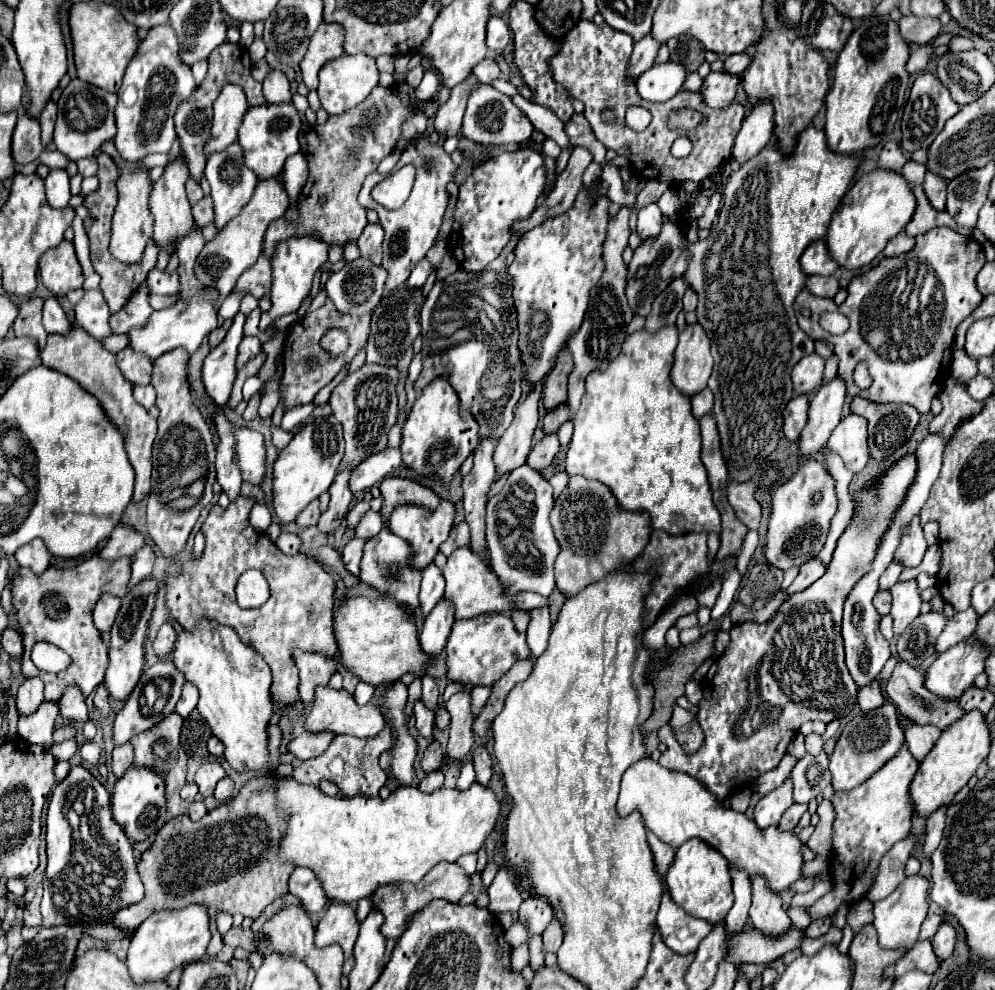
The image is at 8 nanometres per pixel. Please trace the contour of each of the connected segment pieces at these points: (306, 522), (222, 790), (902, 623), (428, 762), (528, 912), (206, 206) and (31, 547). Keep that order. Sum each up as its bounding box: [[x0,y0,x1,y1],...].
[[297,500,319,528],[213,776,233,802],[891,580,921,636],[421,740,443,772],[519,896,551,934],[193,196,215,226],[15,538,51,574]]

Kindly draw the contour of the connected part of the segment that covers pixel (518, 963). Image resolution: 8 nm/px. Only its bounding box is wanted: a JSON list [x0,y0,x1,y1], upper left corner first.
[511,946,530,970]

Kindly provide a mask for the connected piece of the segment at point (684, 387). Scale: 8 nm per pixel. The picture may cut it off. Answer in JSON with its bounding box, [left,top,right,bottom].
[671,322,713,396]

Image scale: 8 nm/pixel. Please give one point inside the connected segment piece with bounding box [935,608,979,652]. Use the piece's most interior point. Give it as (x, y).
(962, 625)

